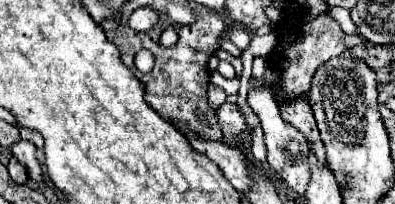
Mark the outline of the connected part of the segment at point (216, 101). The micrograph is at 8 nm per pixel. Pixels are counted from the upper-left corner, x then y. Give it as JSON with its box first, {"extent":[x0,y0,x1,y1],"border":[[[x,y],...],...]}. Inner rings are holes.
{"extent":[207,84,225,108],"border":[[[209,84],[209,92],[207,92],[207,98],[209,98],[209,104],[211,108],[217,108],[219,104],[225,102],[225,90],[221,86],[215,86],[215,84]]]}

